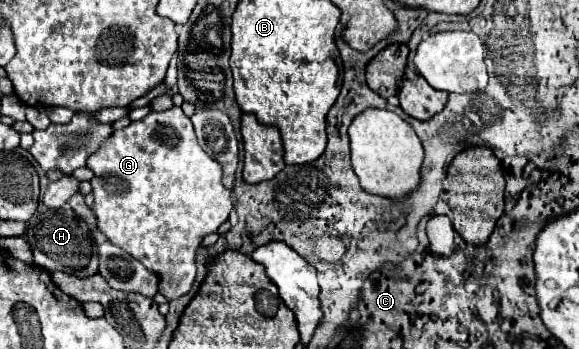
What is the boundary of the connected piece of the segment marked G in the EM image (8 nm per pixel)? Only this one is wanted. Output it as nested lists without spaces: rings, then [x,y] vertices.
[[[171,107],[163,113],[151,111],[145,119],[133,121],[129,127],[115,131],[113,137],[89,157],[87,165],[95,173],[91,185],[95,195],[93,213],[97,217],[99,231],[113,245],[125,249],[149,271],[161,277],[159,293],[163,293],[167,301],[183,297],[195,281],[195,259],[203,237],[217,231],[233,209],[231,189],[221,183],[223,169],[199,147],[191,119],[181,111],[181,107]]]

